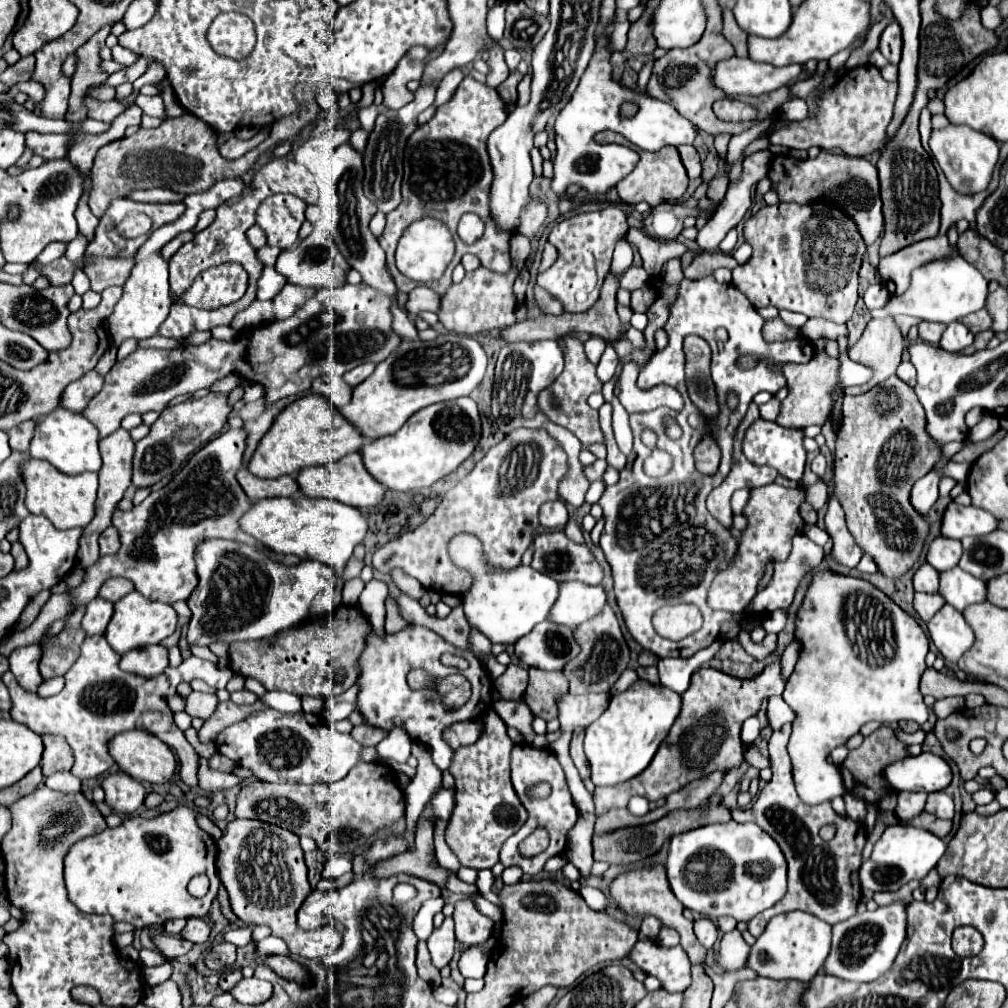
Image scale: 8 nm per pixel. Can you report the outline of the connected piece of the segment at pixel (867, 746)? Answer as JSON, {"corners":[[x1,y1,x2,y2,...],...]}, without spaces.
{"corners":[[882,725,880,729,876,729,872,735,864,737,864,743,858,747,858,749,852,749,846,757,846,761,842,763,840,767,840,773,842,773,842,779,844,779,844,785,846,785,846,791,850,791,850,785,852,785,852,793,858,795,860,799,864,799,866,803,878,803,886,793,890,793,890,785,886,783,886,779,882,777,886,765,894,763,894,761,900,761,904,759,908,753,906,753,906,747,904,743,900,743,896,737,894,737,894,731,886,725]]}

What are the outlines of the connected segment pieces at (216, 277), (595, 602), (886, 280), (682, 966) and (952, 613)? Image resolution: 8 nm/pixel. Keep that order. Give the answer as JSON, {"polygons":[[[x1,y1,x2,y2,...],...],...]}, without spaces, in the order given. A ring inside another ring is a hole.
{"polygons":[[[222,263,204,269,182,295,182,301,198,309,218,309,238,301,246,293,246,271,238,263]],[[578,581,560,583,560,593,550,609,548,619,558,625,576,627,586,619,592,619,606,605,606,593,602,585,586,585]],[[936,235,932,239,922,239,918,243,912,243,892,255,880,257,878,273,882,277,882,283,890,291,890,295,902,295,910,285,910,271,914,271,914,267,920,267,928,261,952,253,956,253,956,249,950,247,948,237]],[[638,941,626,957,634,965,638,965,638,969,642,969,646,975,656,977,662,983,662,987,670,993,682,993,690,985,690,959,688,959,686,951,680,945,662,947,656,941]],[[944,605,928,623,928,635,942,657,950,663,956,663,974,641,974,633,964,621,962,613,950,605]]]}

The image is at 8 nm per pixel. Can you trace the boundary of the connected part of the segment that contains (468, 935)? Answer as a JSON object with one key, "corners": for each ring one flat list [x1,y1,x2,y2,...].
{"corners":[[462,899,456,903,454,921,456,921,456,939,464,945,484,943,494,931,492,919,484,917,470,899]]}

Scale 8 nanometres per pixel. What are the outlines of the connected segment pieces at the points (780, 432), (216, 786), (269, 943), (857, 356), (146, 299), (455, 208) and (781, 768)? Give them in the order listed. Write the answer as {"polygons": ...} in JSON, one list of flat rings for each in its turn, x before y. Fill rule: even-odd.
{"polygons":[[[756,419,744,435,742,451,746,459,752,461,754,465,770,465,786,479,800,481,804,473,804,463,806,463,806,451,802,447,802,439,804,439,804,433,800,429,786,429,786,427,780,427,778,423]],[[200,759,200,787,214,795,214,793,220,793,220,791,228,791,236,785,242,785,242,777,234,775,234,773,220,773,220,771,212,771,208,767,208,761,206,759]],[[270,935,262,941,256,941,256,953,260,957,270,957,270,955,288,955,288,947,286,943,282,943,282,939]],[[892,317,884,319,872,319,868,327,864,329,862,337,856,345,848,349,848,355,852,361,858,361,862,365,868,365,874,369,874,379,862,387,850,387,846,389,846,395,858,395,874,385,886,381,896,373,896,367,900,363,904,351,904,337,900,329,896,327]],[[190,195,184,199,184,205,186,205,186,215,182,215,182,219,176,219,174,223,170,225,164,225,156,231,152,231,150,239,138,249,136,257,134,257,134,267,132,267,132,273,128,277,128,281,124,283,124,293,122,293,122,299,116,303,116,309,114,313,110,315,108,319,108,331,112,333,112,339,114,339,114,345,118,347,126,337,136,337,136,339,148,339,152,335,158,333,158,327,162,325,162,321,168,317,168,311,170,311,170,305,172,305,172,299,170,299,170,287,168,287,168,261,162,259,160,255,160,249,172,241,178,233,186,231,186,229,192,229,196,223,198,223,198,215,202,211,198,211,198,203,194,199,196,195]],[[466,75,464,81,454,91,452,99,448,103,440,105,436,115,426,125,418,125,418,129,410,135,406,149,404,149,402,203,396,207,396,211,386,215,386,219,388,219,386,229,378,237,386,254,388,273,394,277,394,283,400,291,408,293,410,289,416,287,416,283,406,279,396,269,394,251,396,251,398,239,402,237,406,227,424,217,432,217,432,219,446,223,446,227,450,229,454,243,456,243,454,259,450,261,448,269,444,271,444,275,438,281,430,283,432,289,440,291,440,295,444,295,446,287,452,283,452,269,460,263,464,253,478,253,478,259,482,261,482,265,490,267,498,273,510,269,510,255,508,255,510,237,502,235,502,231,498,231,494,227,494,221,490,219,490,211,488,211,488,193,490,193,492,173,490,173,490,157,486,153,488,135,496,127,500,127,506,121,506,117,508,115,504,111,504,103,498,97,496,89,490,89,488,85,482,85,476,79,472,79,470,75],[464,213,476,213,486,225,484,235,474,245,462,243,456,233,456,225]],[[782,725,778,731,772,733,768,741,770,749,770,769,772,779,762,787,760,795,752,803,750,809,730,809,730,815,734,821,754,821,758,823,766,833,772,835,772,839,780,845,786,861,788,861,788,891,786,895,770,909,758,913,750,923,748,931,758,937,768,921,778,913,788,911,806,911,816,915,818,919,834,925,840,923,856,913,858,901,860,901,860,883,858,883,858,867,862,863,862,849,866,843,866,829,864,823,850,819,848,815,838,815,830,807,830,803,822,803,816,807,806,807,796,791,794,781,790,775,790,757,786,751,790,737,790,725],[824,825,834,825,836,835,832,841,822,841,818,831]]]}

